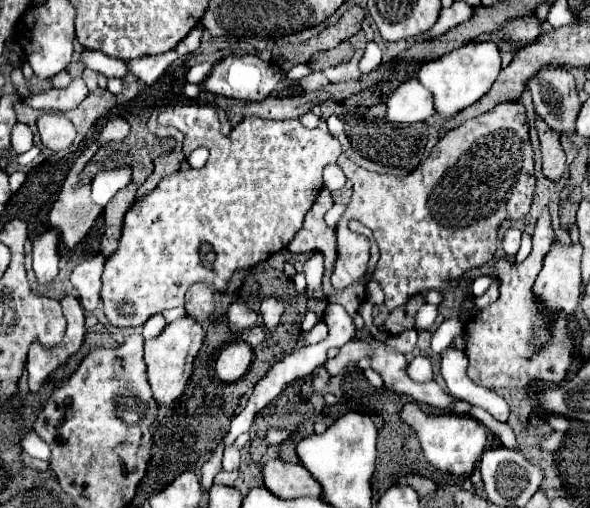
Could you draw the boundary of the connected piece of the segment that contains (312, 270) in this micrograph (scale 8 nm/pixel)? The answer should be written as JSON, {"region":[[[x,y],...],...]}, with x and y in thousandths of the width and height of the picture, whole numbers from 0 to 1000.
{"region":[[[532,498],[515,518],[515,541],[519,541],[519,553],[522,553],[522,569],[542,569],[542,561],[546,561],[546,537],[549,537],[546,502]]]}

